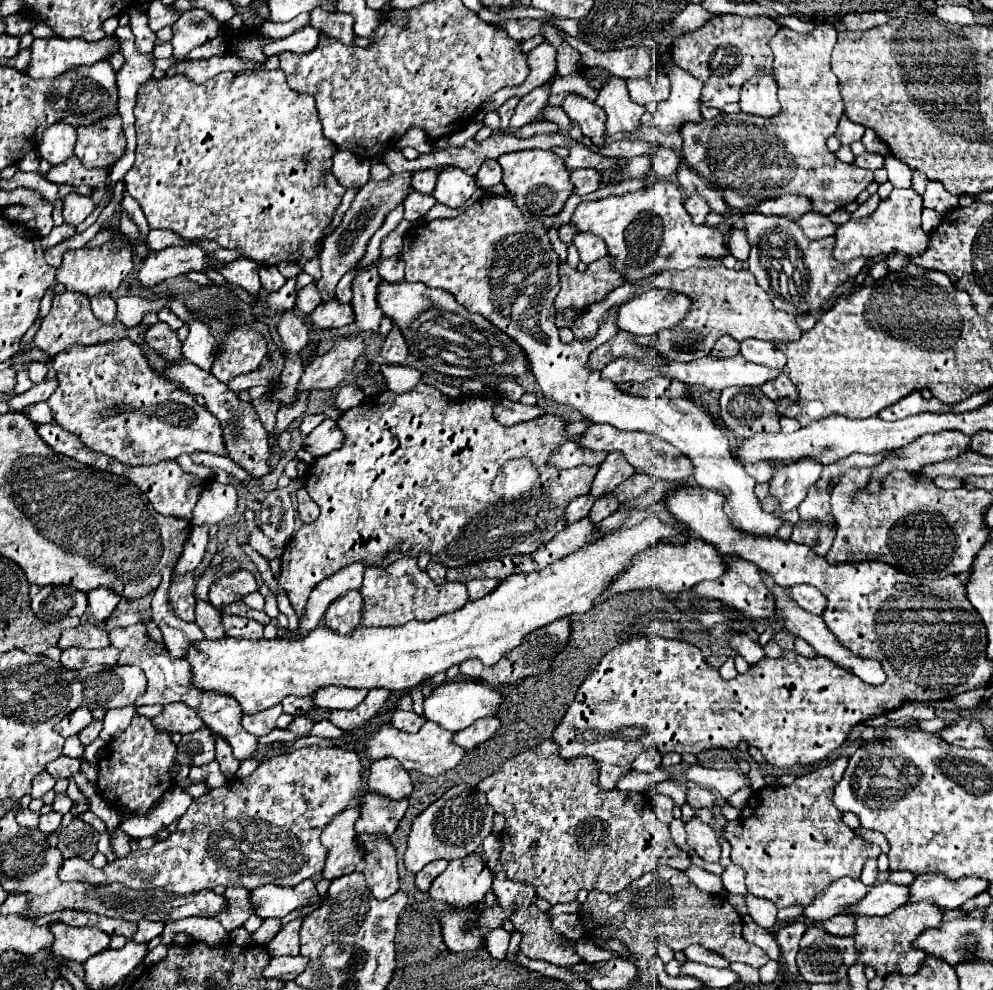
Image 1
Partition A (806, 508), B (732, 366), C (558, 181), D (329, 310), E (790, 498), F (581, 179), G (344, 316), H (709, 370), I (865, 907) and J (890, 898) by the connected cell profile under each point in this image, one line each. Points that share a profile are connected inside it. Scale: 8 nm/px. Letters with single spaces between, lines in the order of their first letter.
A
B H
C
D G
E
F
I J

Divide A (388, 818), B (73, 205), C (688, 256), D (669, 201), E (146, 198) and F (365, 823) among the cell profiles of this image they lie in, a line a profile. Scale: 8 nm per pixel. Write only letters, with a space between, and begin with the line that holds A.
A F
B
C D
E

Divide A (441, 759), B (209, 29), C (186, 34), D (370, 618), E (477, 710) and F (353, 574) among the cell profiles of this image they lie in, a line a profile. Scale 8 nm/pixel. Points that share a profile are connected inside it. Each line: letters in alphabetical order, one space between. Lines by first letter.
A
B C
D
E
F

